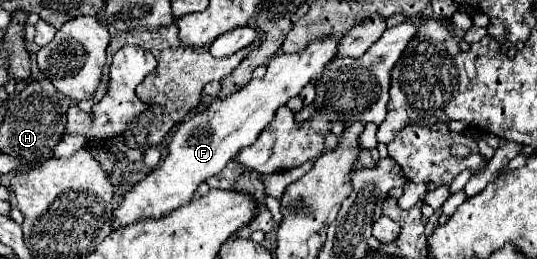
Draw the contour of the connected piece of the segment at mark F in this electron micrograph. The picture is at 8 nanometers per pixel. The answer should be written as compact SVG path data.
M326 35L318 41L312 41L306 49L286 55L276 55L266 69L264 79L252 79L238 93L228 99L214 99L210 105L188 115L182 123L174 127L172 141L168 145L168 157L158 165L144 181L140 181L114 211L114 229L144 221L160 219L162 215L178 209L180 205L190 203L192 193L208 177L220 173L228 161L232 161L240 149L252 145L262 129L274 119L278 107L286 105L288 99L296 97L304 85L316 79L324 65L334 59L336 49L342 41L342 35Z

